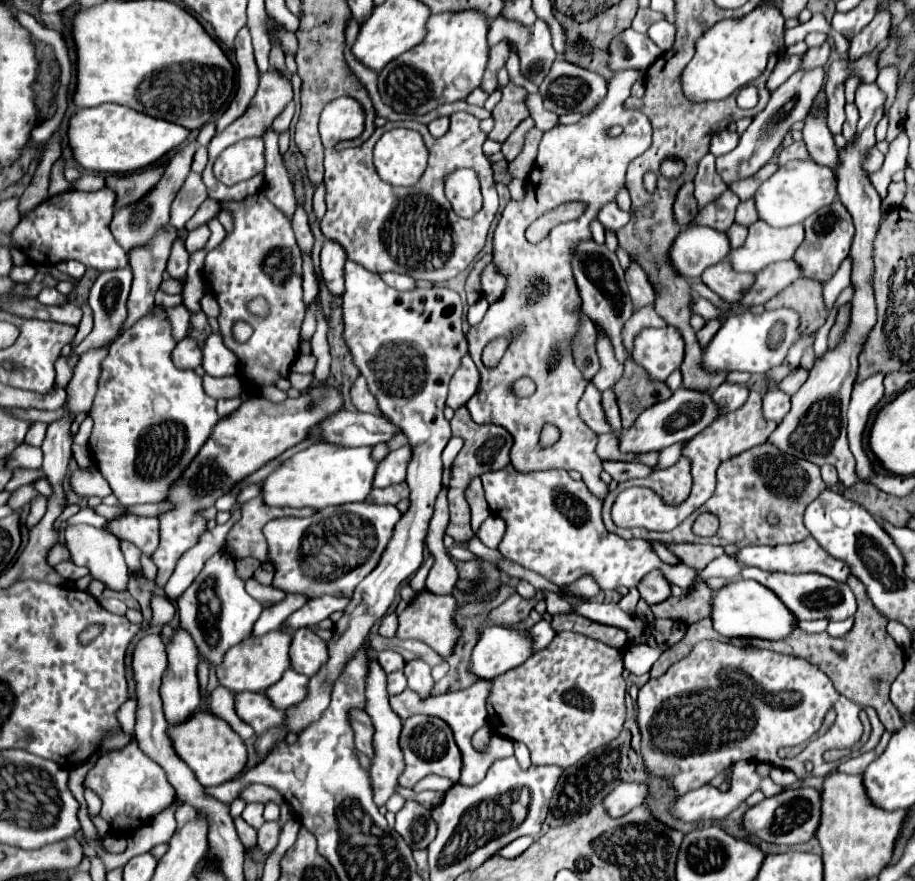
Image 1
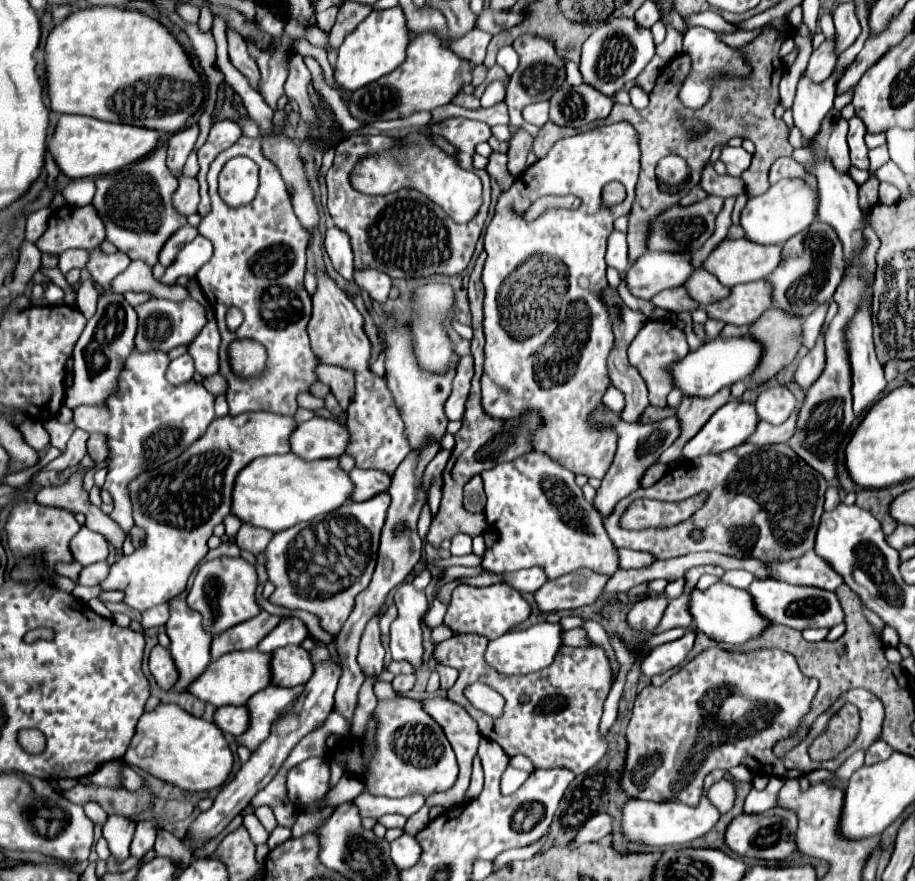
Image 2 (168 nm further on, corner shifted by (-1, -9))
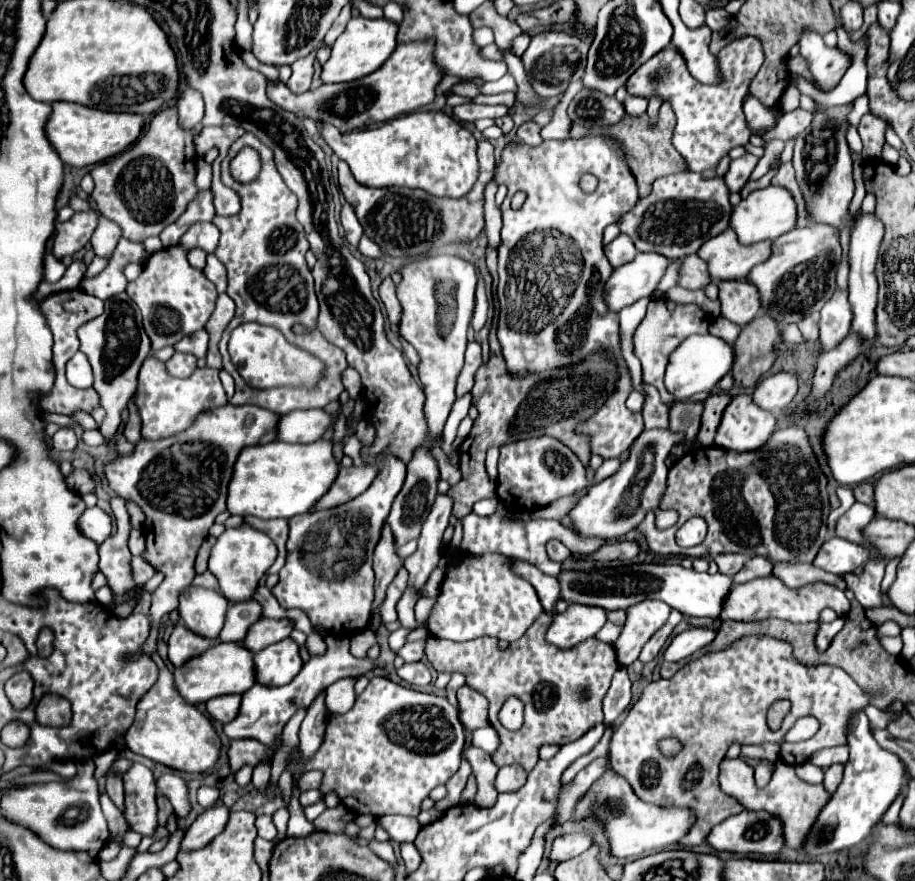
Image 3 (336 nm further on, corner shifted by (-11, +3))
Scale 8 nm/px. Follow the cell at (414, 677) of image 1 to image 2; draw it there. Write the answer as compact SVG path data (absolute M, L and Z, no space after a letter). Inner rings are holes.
M401 584L395 590L395 606L399 618L391 624L391 654L393 660L409 660L415 670L423 666L423 632L421 618L427 612L425 592L413 588L413 584Z

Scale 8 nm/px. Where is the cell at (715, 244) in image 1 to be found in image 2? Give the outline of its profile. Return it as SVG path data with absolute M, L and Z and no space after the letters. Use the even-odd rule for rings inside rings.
M649 252L629 266L627 284L635 296L651 300L665 288L683 286L695 270L691 252Z

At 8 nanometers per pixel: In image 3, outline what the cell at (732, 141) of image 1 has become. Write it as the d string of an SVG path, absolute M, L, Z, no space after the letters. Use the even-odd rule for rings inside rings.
M747 154L739 160L731 160L731 166L725 174L727 188L731 192L739 192L747 184L747 180L749 180L755 166L757 166L757 156L753 156L753 154Z

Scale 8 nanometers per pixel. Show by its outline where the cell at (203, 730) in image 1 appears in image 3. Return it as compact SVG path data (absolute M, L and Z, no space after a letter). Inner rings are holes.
M155 652L151 658L159 664L159 680L155 682L155 688L147 690L137 704L135 724L127 730L125 736L127 748L135 754L181 772L199 774L213 768L219 758L221 742L215 728L211 726L211 720L179 696L173 684L173 674L163 664L161 656Z

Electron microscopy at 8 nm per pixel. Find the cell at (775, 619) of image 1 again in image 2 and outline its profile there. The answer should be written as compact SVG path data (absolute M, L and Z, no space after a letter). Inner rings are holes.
M715 582L705 592L699 592L697 588L691 594L689 612L693 616L693 624L697 630L705 632L709 638L717 642L725 642L731 646L743 646L745 642L759 638L761 632L765 632L771 622L765 620L765 616L757 614L757 606L753 604L753 596L749 596L747 590L733 588L723 582Z

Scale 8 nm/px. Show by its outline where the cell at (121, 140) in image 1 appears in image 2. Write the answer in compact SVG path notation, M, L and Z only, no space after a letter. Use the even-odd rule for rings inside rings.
M61 114L55 134L49 142L49 150L65 176L95 178L95 176L107 176L129 164L135 164L137 160L143 160L159 144L161 144L161 132L153 132L151 128L137 128L129 124L101 122L87 116Z

